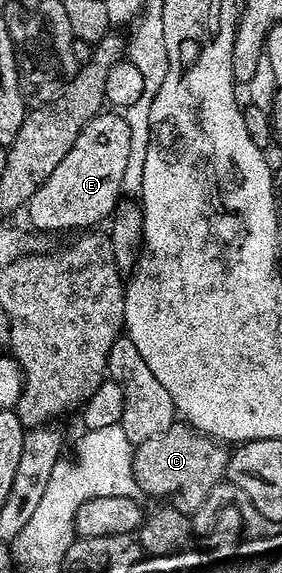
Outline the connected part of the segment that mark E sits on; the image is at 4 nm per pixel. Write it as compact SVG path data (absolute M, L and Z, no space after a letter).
M103 113L98 115L76 137L76 145L68 149L64 161L52 169L52 177L40 185L40 189L30 198L28 212L30 211L30 223L34 227L39 227L42 231L70 231L73 227L78 229L90 229L93 223L98 223L101 219L109 220L113 216L115 207L120 202L123 194L122 182L124 181L124 169L128 165L128 153L132 145L132 137L128 129L128 121L122 113Z

